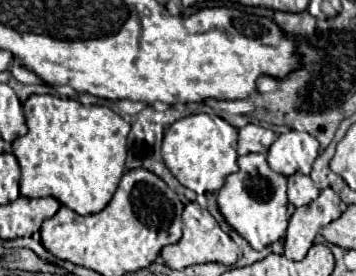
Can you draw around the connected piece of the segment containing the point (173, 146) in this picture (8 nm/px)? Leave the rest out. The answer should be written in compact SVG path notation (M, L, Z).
M197 113L175 121L163 137L161 157L175 179L197 195L215 193L225 185L231 173L239 171L237 165L237 129L223 121L221 117L209 117L207 113Z

